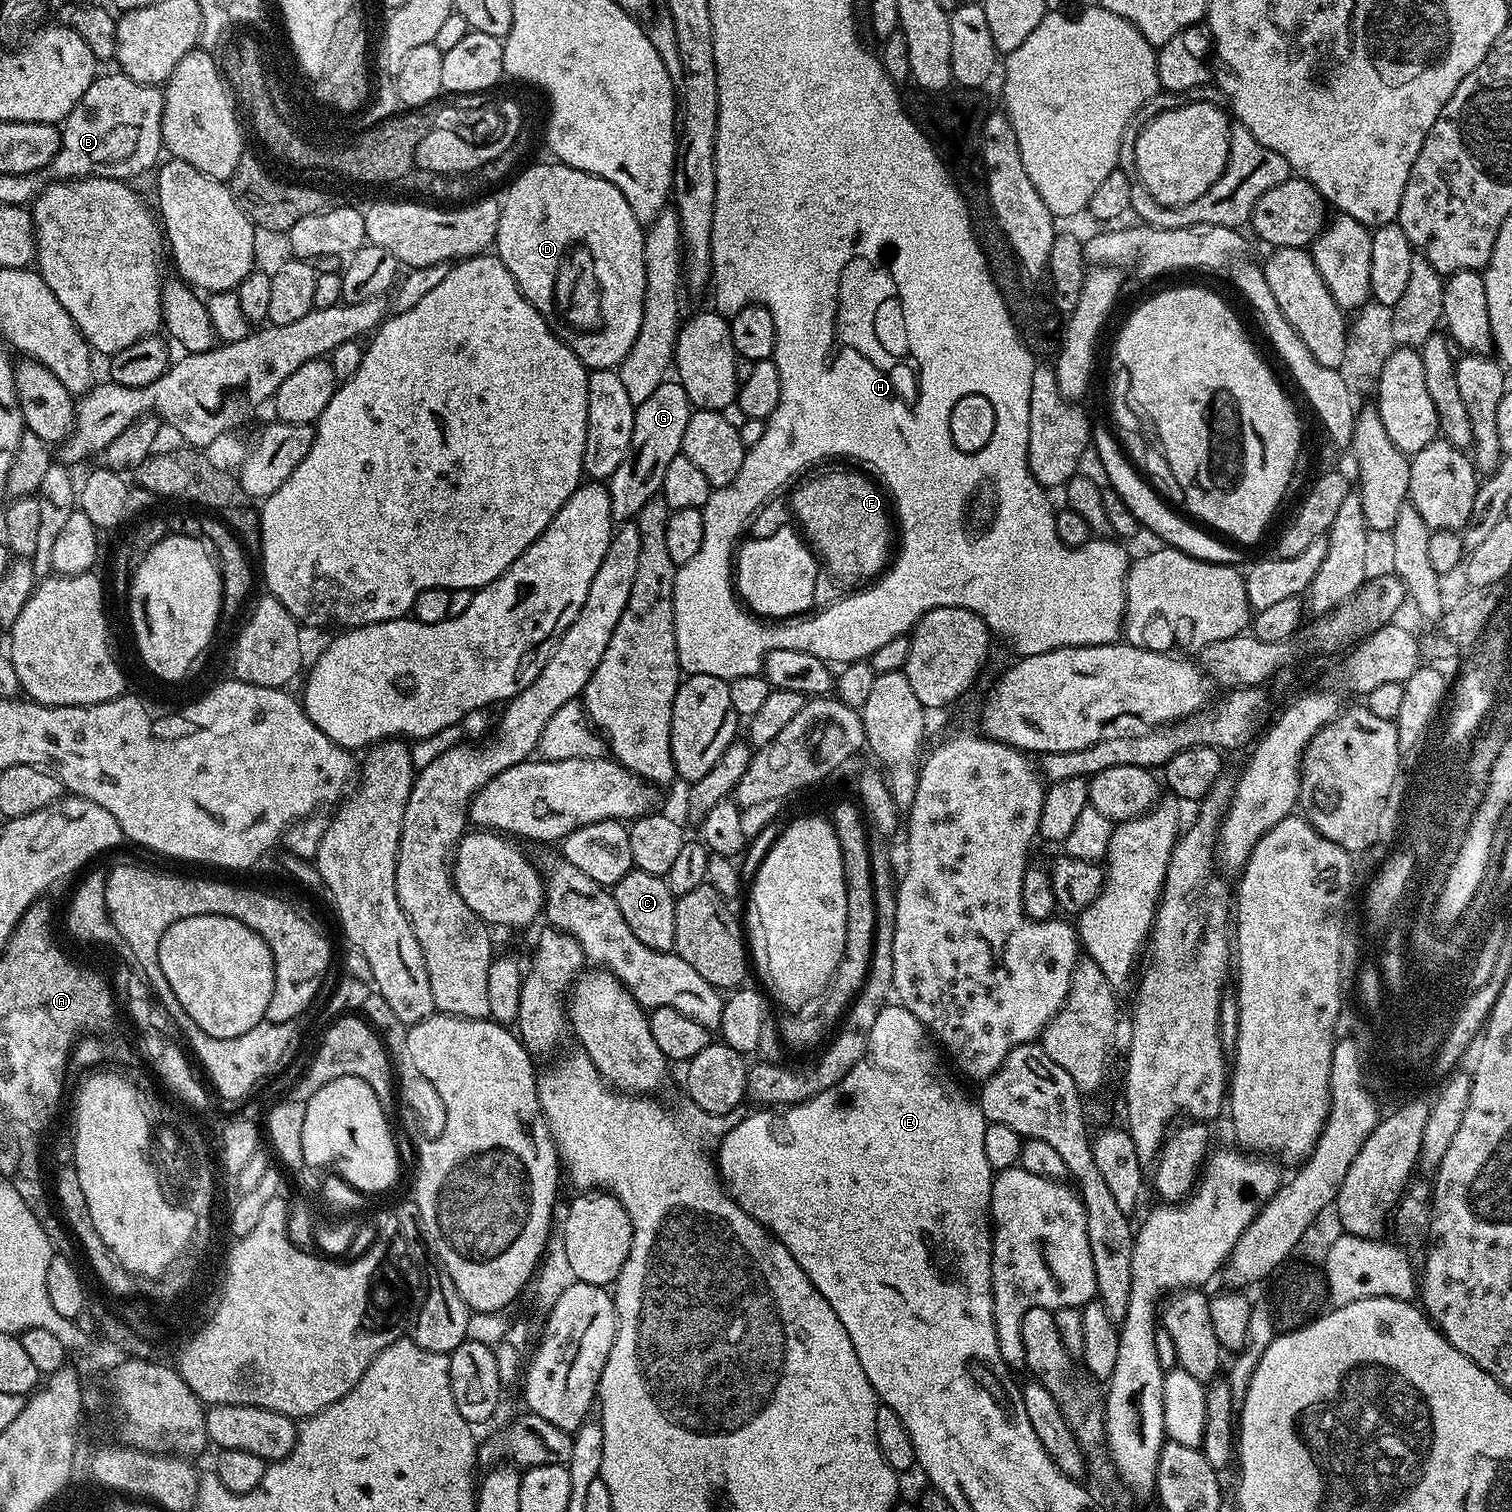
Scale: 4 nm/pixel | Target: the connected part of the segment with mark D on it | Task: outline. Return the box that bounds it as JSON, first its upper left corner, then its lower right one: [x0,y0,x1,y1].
[494,163,646,369]

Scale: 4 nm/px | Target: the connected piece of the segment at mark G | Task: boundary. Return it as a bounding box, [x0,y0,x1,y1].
[606,379,694,525]

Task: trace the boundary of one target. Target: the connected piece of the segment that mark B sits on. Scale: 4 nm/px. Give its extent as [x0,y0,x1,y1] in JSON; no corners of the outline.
[47,70,164,182]

